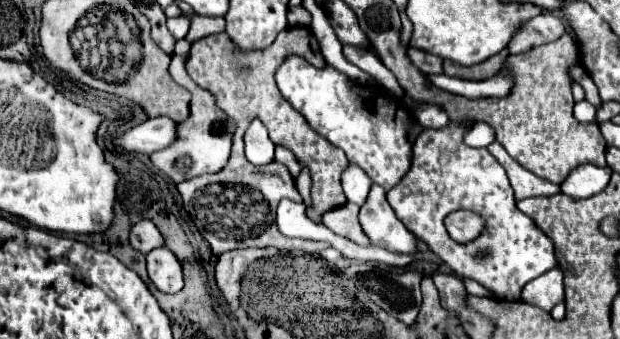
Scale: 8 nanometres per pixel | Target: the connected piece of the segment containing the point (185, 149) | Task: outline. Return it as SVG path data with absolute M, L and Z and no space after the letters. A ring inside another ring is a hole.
M173 55L173 61L171 61L171 67L169 67L173 79L183 85L185 89L191 91L193 99L191 99L191 113L189 113L189 119L185 119L183 123L179 123L179 139L167 147L167 149L161 149L157 153L151 155L151 161L155 165L155 169L173 179L175 183L181 183L185 179L191 179L191 177L199 177L199 175L205 175L205 173L215 173L215 171L221 171L227 161L229 161L229 155L231 155L231 145L233 145L233 133L235 133L235 121L229 119L227 115L223 115L223 111L217 107L215 103L215 97L213 93L205 91L203 87L199 87L185 71L185 57L179 57L179 55Z

